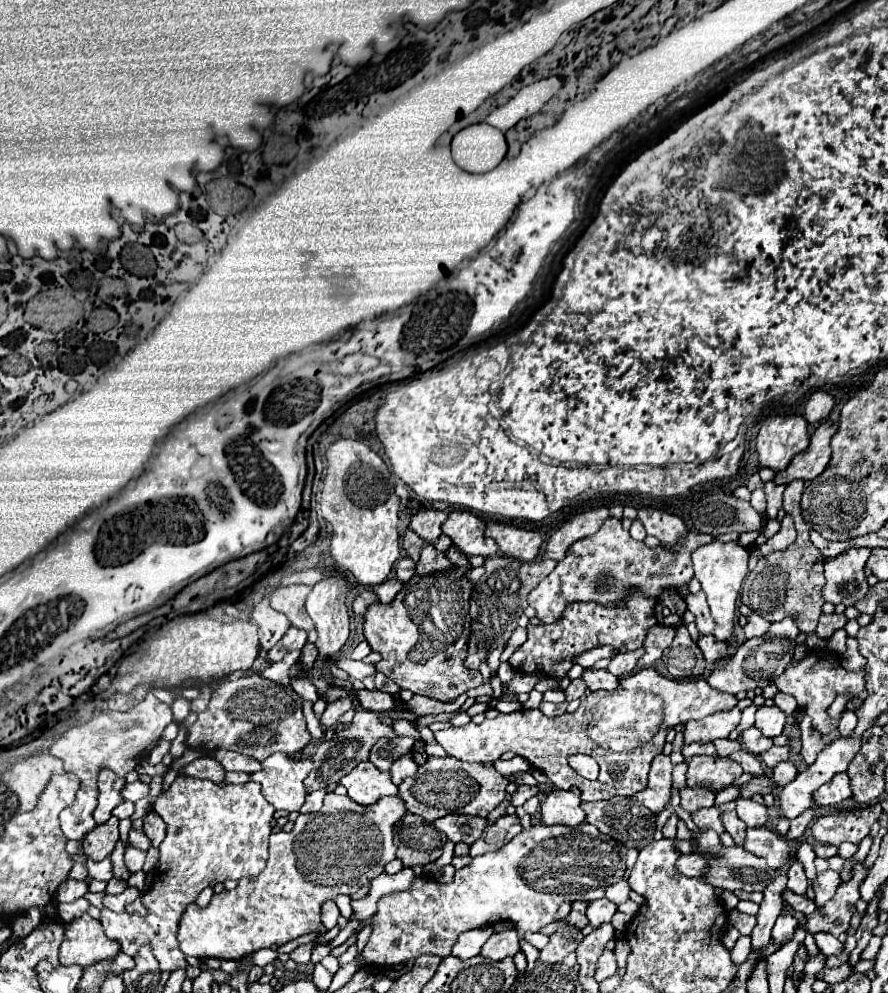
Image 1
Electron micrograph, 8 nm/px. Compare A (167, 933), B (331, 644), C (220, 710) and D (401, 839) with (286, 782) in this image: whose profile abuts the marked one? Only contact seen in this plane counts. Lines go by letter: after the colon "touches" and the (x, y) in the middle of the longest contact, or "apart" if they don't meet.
A: touches (262, 793)
B: apart
C: touches (277, 752)
D: apart

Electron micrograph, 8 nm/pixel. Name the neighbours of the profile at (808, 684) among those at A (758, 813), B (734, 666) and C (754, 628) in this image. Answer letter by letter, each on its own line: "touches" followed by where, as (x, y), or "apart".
A: apart
B: touches (783, 672)
C: apart

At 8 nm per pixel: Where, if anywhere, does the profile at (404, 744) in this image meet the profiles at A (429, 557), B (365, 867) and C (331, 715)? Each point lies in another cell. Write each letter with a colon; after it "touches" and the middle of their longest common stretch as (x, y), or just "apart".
A: apart
B: apart
C: apart

